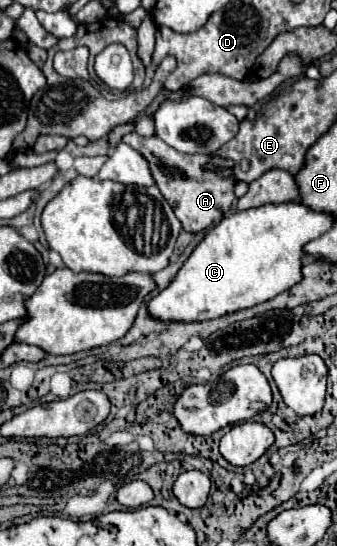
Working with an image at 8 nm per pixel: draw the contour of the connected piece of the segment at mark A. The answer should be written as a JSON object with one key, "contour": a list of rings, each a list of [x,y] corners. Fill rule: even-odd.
{"contour":[[[129,132],[123,136],[123,142],[133,146],[135,150],[139,150],[145,160],[151,166],[151,174],[155,178],[157,188],[161,190],[161,194],[165,196],[165,200],[171,204],[175,216],[179,218],[179,222],[183,224],[183,230],[189,234],[201,232],[217,222],[221,222],[221,218],[227,214],[227,210],[231,210],[233,204],[233,186],[235,182],[231,178],[221,178],[215,172],[207,172],[203,170],[203,164],[209,160],[203,154],[183,154],[177,152],[175,148],[167,146],[159,136],[139,136],[137,132]]]}

